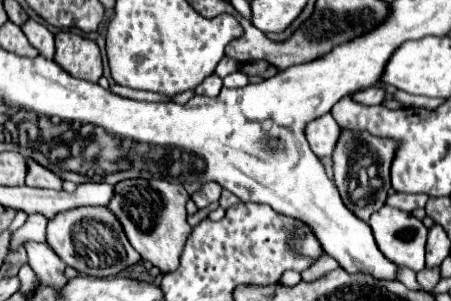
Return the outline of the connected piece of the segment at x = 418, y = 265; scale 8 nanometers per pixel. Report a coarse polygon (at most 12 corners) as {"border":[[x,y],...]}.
{"border":[[384,204],[368,224],[390,262],[424,268],[426,226]]}

